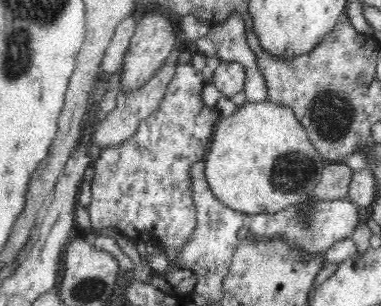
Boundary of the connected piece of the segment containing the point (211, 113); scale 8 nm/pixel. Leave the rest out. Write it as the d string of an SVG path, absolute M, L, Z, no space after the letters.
M177 65L167 82L159 110L153 113L151 120L139 124L130 141L102 152L89 196L91 202L88 211L94 229L106 228L109 231L108 228L114 228L135 243L157 240L174 249L184 244L187 234L195 226L195 205L191 199L191 183L187 170L191 162L199 160L206 153L214 124L220 117L215 108L208 109L202 105L200 94L204 85L202 70L193 65Z

